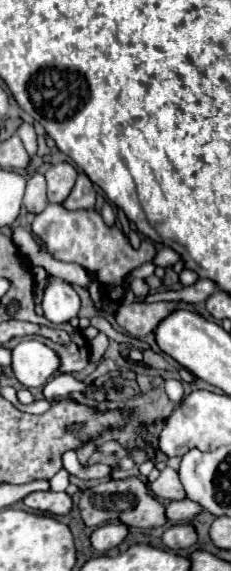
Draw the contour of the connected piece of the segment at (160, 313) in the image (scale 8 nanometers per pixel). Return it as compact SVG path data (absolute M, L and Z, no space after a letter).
M133 303L133 305L119 305L117 307L117 323L131 337L141 339L143 335L151 333L157 327L157 321L167 317L177 307L187 307L187 309L197 311L193 305L181 305L181 303Z

